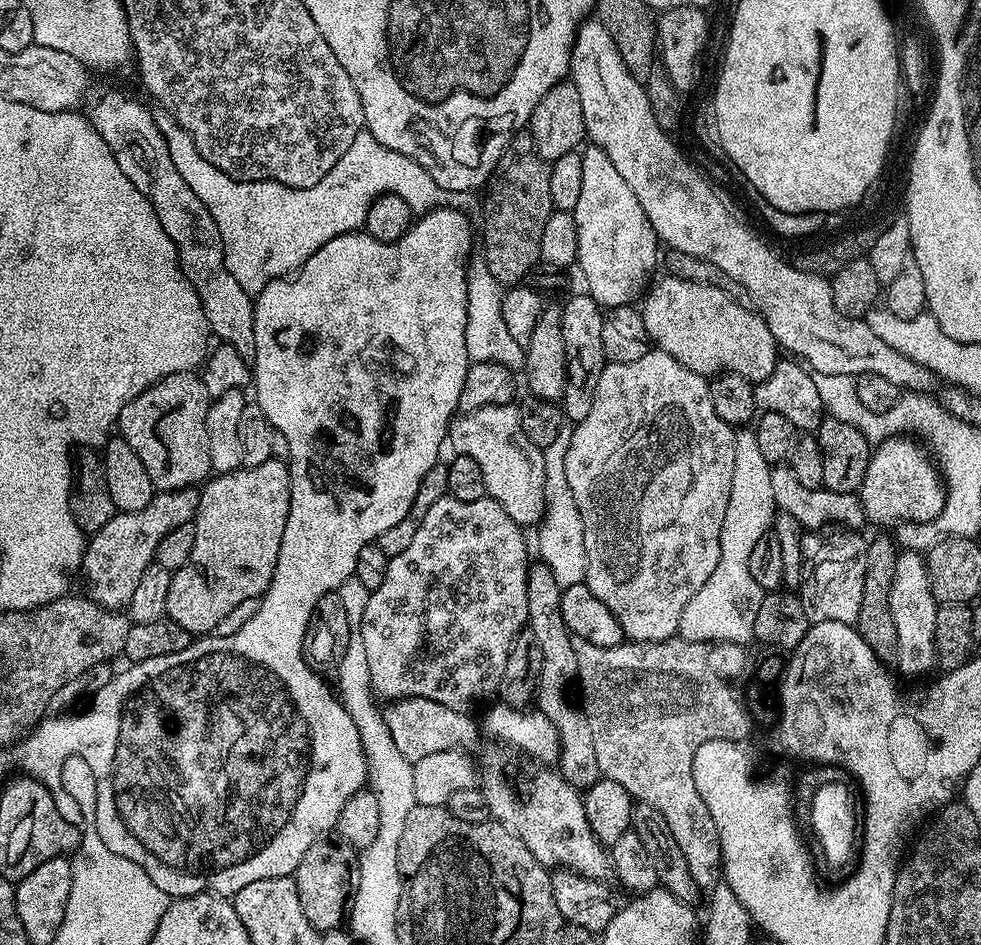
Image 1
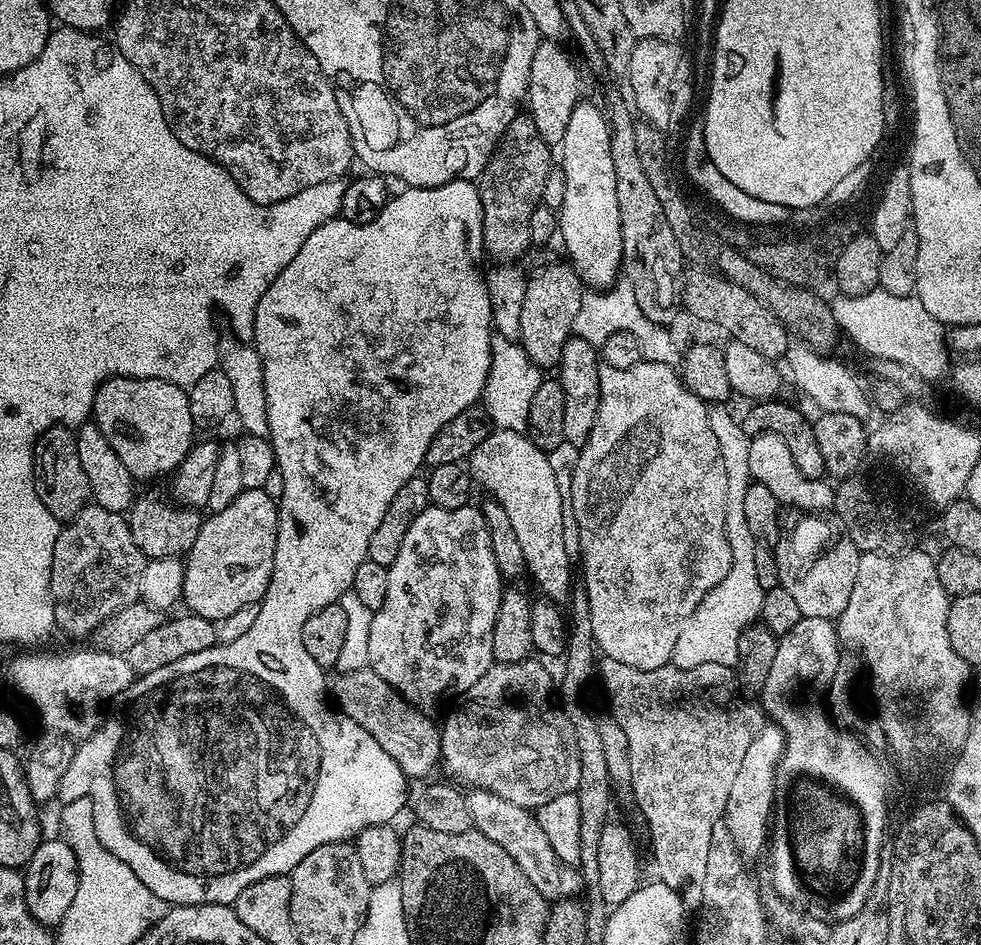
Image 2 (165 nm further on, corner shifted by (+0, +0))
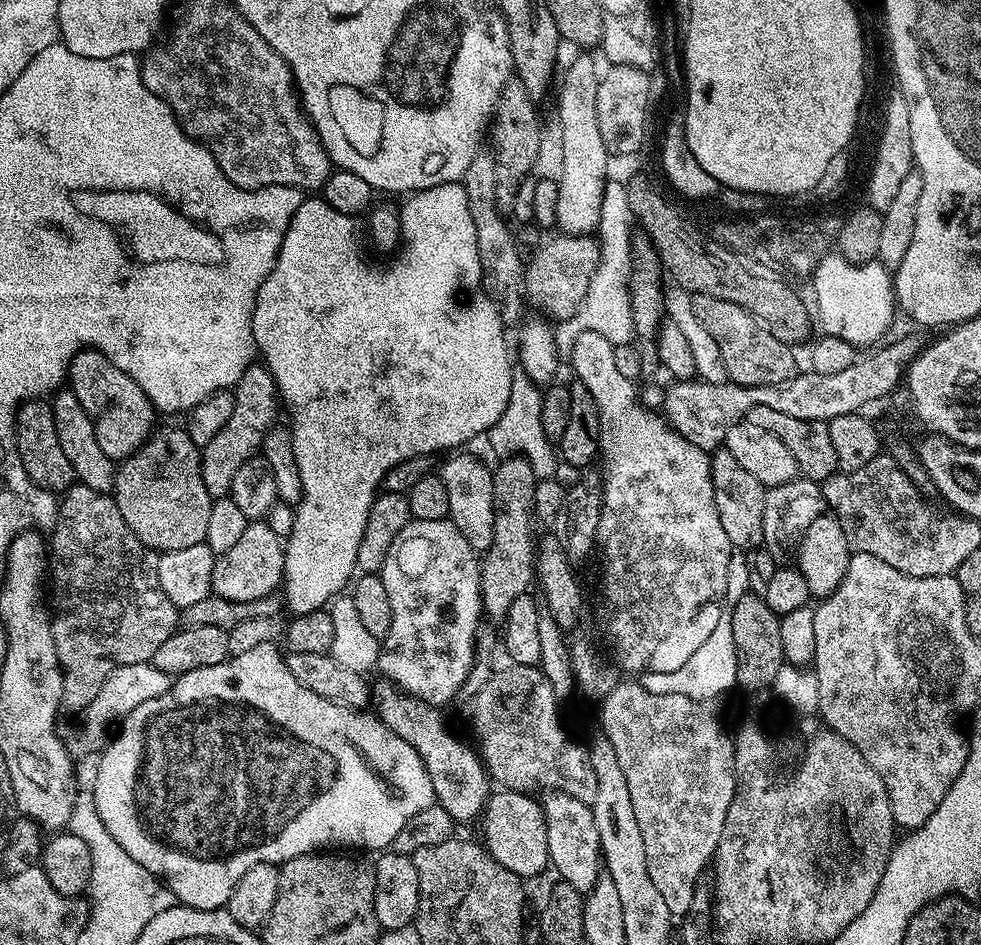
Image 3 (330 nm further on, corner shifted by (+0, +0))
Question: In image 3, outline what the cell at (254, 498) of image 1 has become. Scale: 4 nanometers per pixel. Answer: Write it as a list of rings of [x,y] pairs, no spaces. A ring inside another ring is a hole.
[[[266,522],[248,523],[246,530],[242,530],[242,538],[238,538],[230,550],[217,555],[212,575],[213,593],[230,598],[230,602],[254,602],[273,595],[284,579],[285,547],[285,541],[274,534]]]

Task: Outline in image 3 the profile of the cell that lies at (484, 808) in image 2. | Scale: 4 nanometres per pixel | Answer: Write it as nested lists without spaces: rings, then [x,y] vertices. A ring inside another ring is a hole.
[[[380,678],[377,681],[370,688],[375,715],[390,730],[394,730],[394,734],[414,746],[414,750],[422,758],[426,774],[430,774],[430,786],[434,786],[436,795],[435,803],[442,805],[453,821],[475,821],[483,813],[484,804],[490,795],[490,777],[483,763],[473,753],[472,757],[467,746],[448,729],[447,722],[440,717],[439,707],[423,704],[389,680]]]

